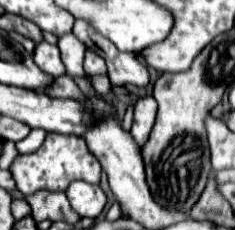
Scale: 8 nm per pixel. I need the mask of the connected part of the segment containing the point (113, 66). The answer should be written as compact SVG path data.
M76 19L74 23L74 35L94 53L98 53L108 67L108 77L112 85L134 85L134 87L146 87L150 83L150 73L144 61L140 59L140 53L124 53L112 45L104 35L100 35L88 21Z

